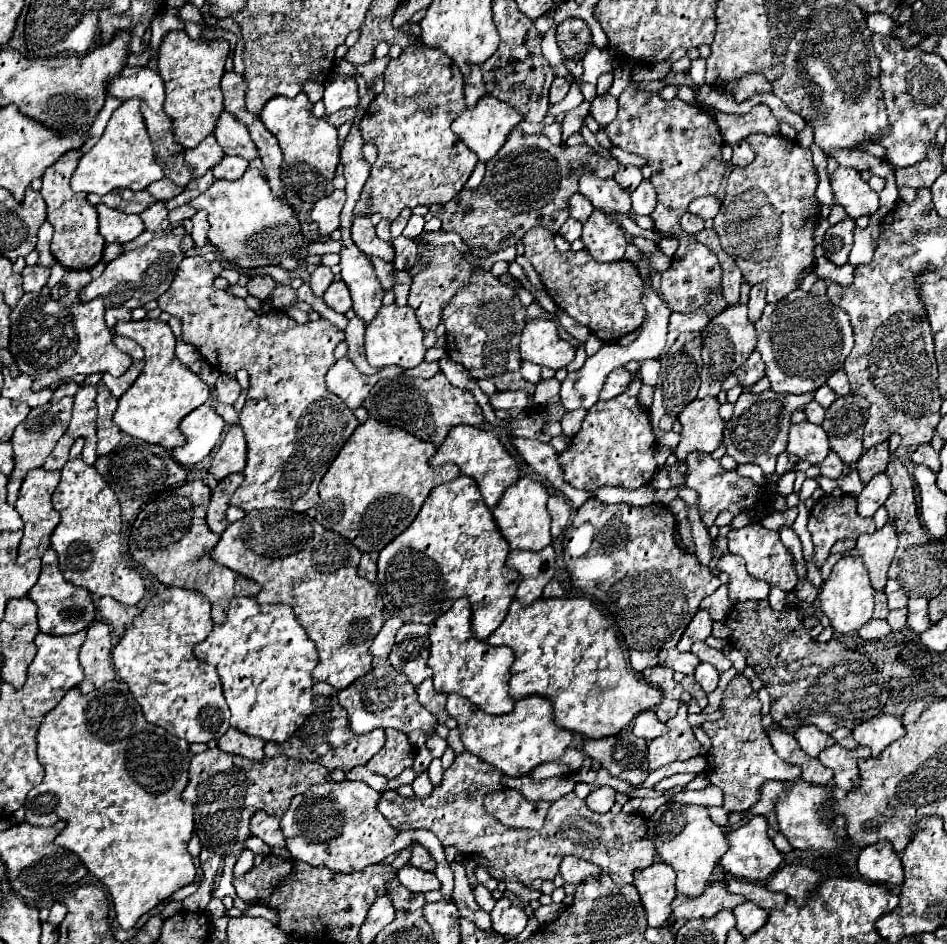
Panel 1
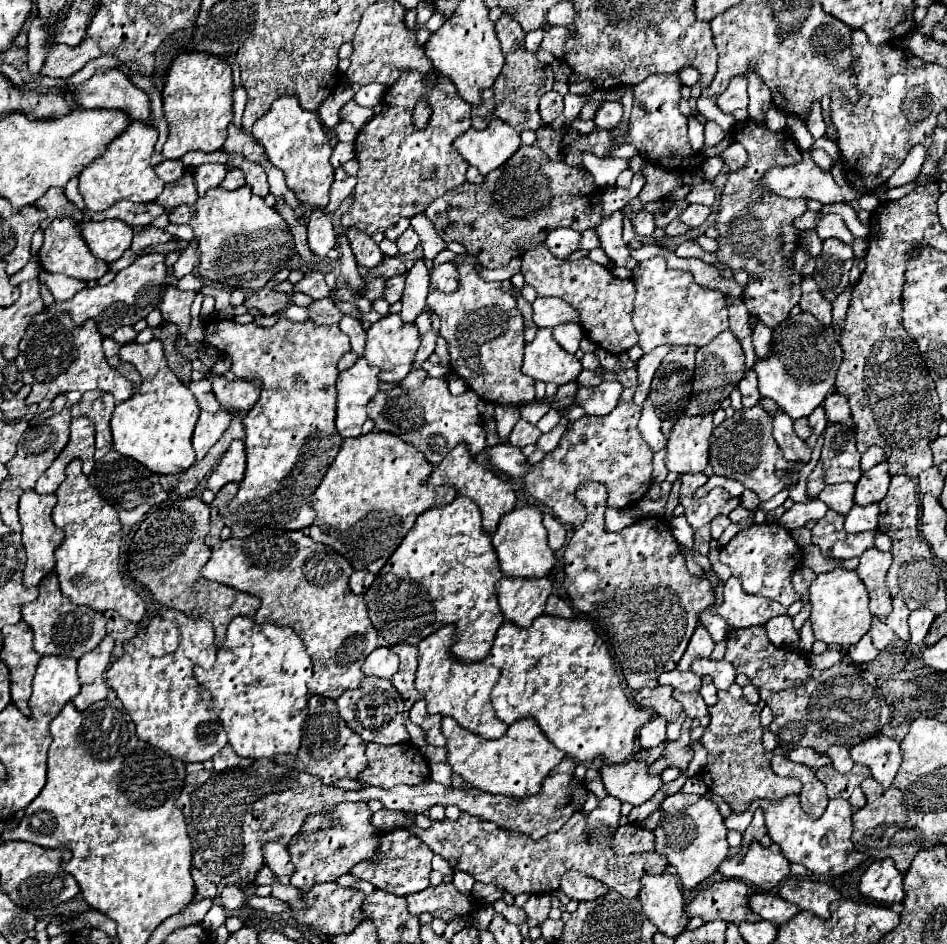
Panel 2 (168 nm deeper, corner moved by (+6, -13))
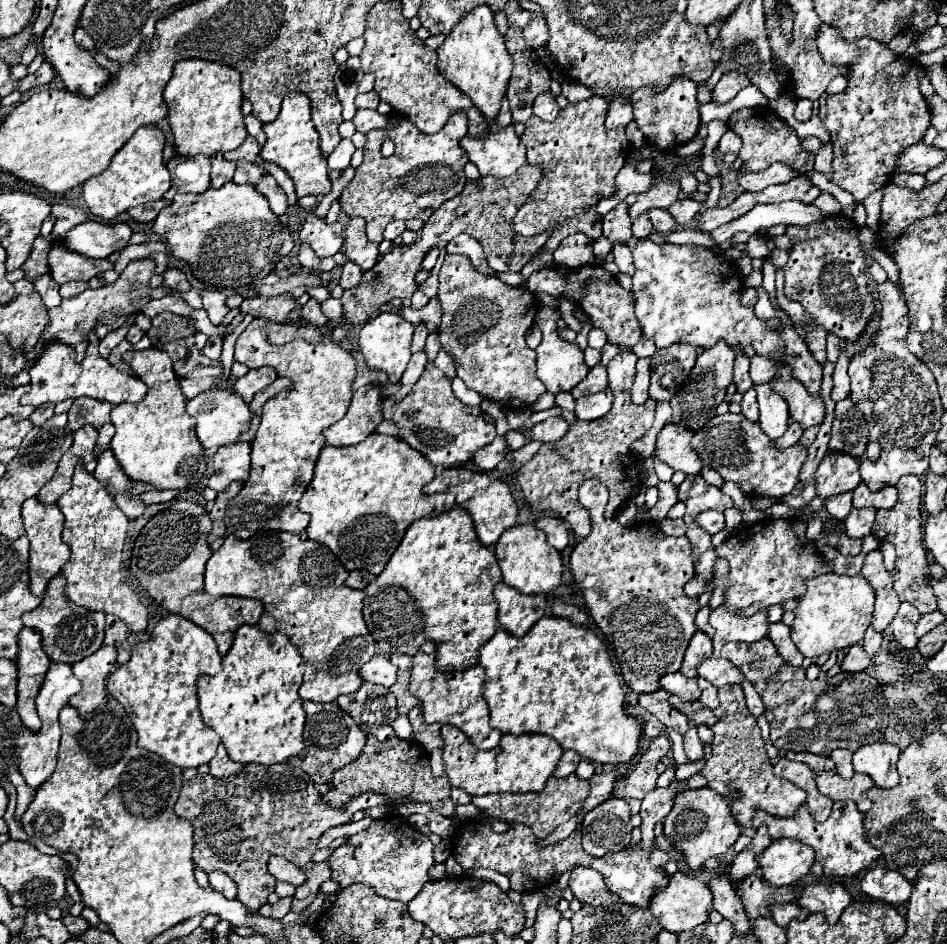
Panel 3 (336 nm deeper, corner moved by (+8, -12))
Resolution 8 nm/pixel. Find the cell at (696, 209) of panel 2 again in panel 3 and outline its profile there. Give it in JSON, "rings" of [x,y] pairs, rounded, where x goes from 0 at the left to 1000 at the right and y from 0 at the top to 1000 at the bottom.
{"rings":[[[720,211],[720,213],[714,213],[714,215],[705,221],[705,226],[707,226],[718,238],[722,238],[722,236],[731,234],[731,232],[739,226],[741,217],[743,217],[743,215],[733,213],[733,211]]]}

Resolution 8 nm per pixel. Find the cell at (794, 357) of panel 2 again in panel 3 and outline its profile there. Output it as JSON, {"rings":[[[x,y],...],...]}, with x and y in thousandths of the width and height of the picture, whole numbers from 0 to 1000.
{"rings":[[[815,401],[813,404],[815,414],[819,414],[822,418],[828,421],[828,425],[832,427],[834,433],[834,442],[838,446],[843,446],[847,452],[857,452],[857,450],[866,450],[870,446],[870,425],[868,418],[862,416],[857,418],[849,406],[845,406],[843,401]]]}

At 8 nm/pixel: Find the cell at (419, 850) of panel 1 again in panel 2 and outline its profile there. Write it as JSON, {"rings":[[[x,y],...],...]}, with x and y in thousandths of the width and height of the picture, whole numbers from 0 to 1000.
{"rings":[[[416,877],[416,879],[410,879],[405,883],[401,881],[397,905],[391,911],[376,915],[370,922],[370,926],[395,936],[397,941],[401,941],[405,945],[412,945],[418,949],[431,949],[435,945],[444,945],[444,943],[454,939],[452,928],[456,924],[456,919],[454,919],[456,907],[458,907],[458,903],[439,883],[431,881],[429,877]]]}

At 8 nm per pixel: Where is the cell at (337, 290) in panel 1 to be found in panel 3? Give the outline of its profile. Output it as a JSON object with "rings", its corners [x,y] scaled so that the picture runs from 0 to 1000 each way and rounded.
{"rings":[[[327,315],[327,319],[317,327],[317,336],[321,336],[321,338],[329,340],[329,342],[332,342],[332,344],[336,344],[336,346],[340,346],[340,344],[344,344],[344,342],[346,342],[346,336],[340,332],[338,321],[336,321],[334,317],[329,317],[329,315]]]}

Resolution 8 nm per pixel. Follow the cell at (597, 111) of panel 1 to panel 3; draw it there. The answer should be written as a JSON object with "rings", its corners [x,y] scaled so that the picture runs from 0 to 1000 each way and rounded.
{"rings":[[[648,105],[648,107],[644,109],[644,113],[642,113],[638,132],[640,132],[642,137],[646,137],[646,135],[661,132],[661,130],[665,130],[667,126],[669,126],[669,122],[667,122],[667,109],[665,109],[665,105]]]}

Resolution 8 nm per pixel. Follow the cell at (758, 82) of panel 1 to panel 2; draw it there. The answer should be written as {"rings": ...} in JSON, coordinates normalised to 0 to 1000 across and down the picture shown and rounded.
{"rings":[[[777,81],[775,85],[771,85],[771,91],[756,104],[756,110],[767,121],[773,121],[779,114],[790,114],[788,83],[786,81]]]}

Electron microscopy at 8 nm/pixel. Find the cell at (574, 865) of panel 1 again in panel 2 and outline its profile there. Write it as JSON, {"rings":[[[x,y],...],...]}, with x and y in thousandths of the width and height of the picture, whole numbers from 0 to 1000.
{"rings":[[[600,922],[596,928],[593,928],[593,934],[591,934],[591,943],[602,949],[604,953],[608,956],[615,956],[615,953],[629,953],[634,949],[638,949],[642,945],[642,939],[636,936],[634,932],[629,930],[621,930],[608,922]]]}

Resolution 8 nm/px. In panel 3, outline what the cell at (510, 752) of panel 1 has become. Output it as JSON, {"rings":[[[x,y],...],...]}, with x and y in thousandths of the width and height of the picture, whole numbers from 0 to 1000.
{"rings":[[[467,768],[465,774],[469,783],[469,810],[475,832],[490,836],[494,842],[572,838],[593,800],[593,791],[585,783],[570,776],[532,779],[526,791],[507,796],[484,770]]]}

